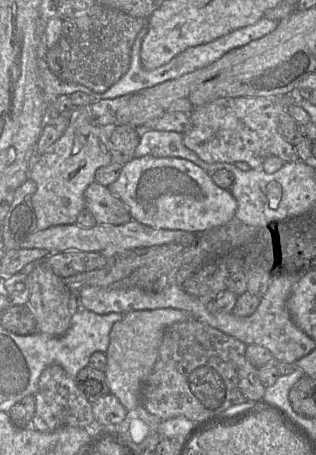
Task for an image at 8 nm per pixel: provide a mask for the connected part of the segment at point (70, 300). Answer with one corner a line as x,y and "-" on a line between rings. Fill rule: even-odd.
45,260
27,265
21,272
28,276
30,293
28,305
32,310
37,324
37,332
54,337
63,336
70,327
72,316
79,308
79,299
76,293
70,291
57,276

